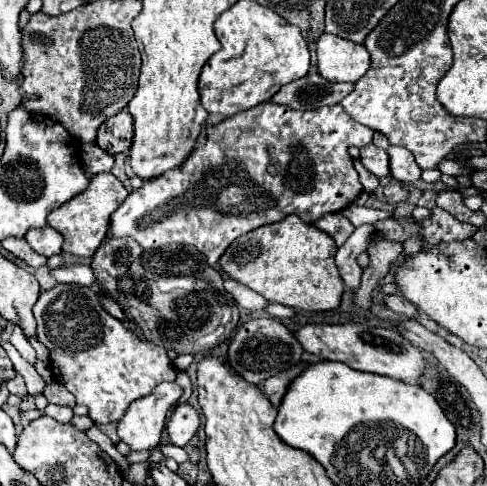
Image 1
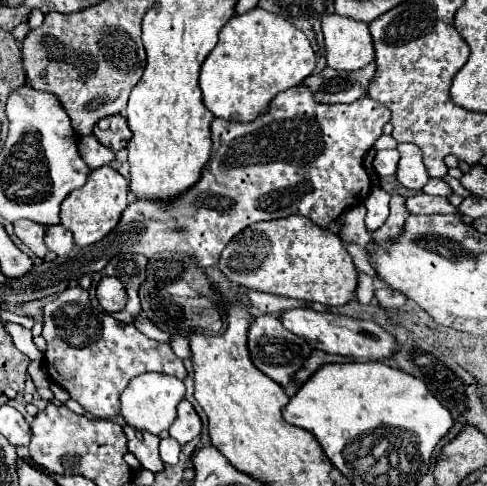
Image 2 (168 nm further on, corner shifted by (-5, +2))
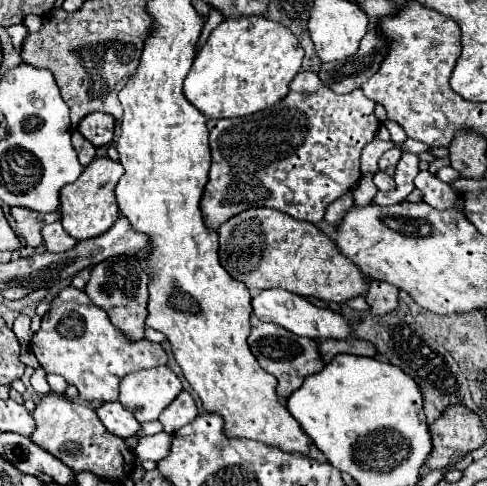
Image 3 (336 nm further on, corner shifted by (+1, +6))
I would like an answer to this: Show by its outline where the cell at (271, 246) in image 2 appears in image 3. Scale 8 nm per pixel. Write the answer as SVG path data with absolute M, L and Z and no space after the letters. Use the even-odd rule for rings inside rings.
M248 209L246 213L238 213L226 225L218 229L220 239L220 265L236 279L246 283L248 289L284 289L304 297L318 297L322 301L342 303L352 297L364 295L364 275L362 271L342 255L336 243L322 233L314 223L298 221L286 213L278 213L272 209Z

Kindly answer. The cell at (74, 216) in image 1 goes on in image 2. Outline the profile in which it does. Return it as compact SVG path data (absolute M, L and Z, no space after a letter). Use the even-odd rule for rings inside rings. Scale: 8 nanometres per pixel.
M110 165L98 167L96 171L90 171L90 177L84 187L74 189L62 203L62 225L74 233L74 243L78 247L92 245L106 237L120 221L122 211L128 205L128 181Z

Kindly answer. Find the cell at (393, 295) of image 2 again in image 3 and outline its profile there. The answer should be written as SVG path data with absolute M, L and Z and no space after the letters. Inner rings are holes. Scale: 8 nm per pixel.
M370 281L370 289L368 289L368 295L366 295L366 301L368 301L370 311L374 315L390 313L398 305L398 289L394 285L390 285L390 283Z

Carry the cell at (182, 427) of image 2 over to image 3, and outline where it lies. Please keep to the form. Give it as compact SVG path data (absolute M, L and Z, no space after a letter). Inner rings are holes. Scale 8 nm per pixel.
M182 391L160 415L160 423L164 425L166 433L176 433L180 427L192 423L196 419L196 403L188 391Z

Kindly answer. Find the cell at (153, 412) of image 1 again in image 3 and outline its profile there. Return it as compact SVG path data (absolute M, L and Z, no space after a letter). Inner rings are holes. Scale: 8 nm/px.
M154 367L128 373L120 381L118 401L140 421L156 421L158 415L178 397L182 391L180 379L170 367Z

